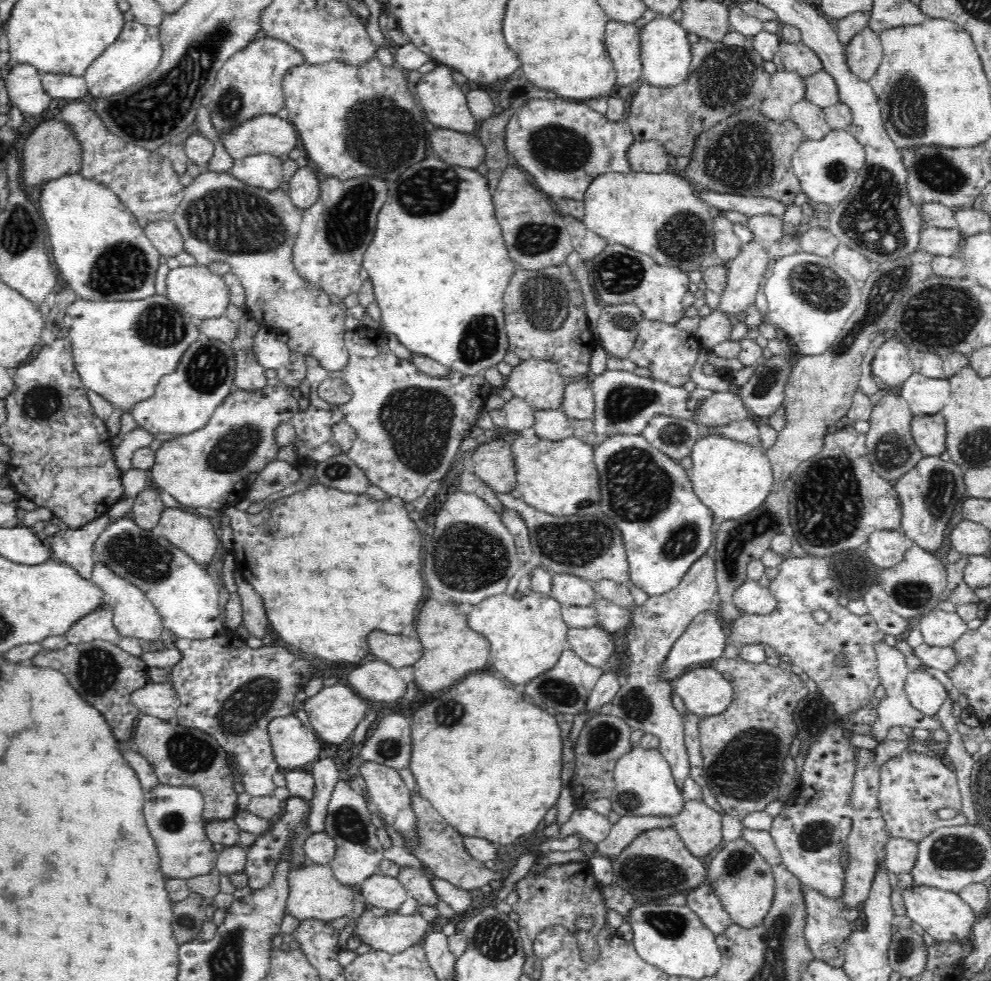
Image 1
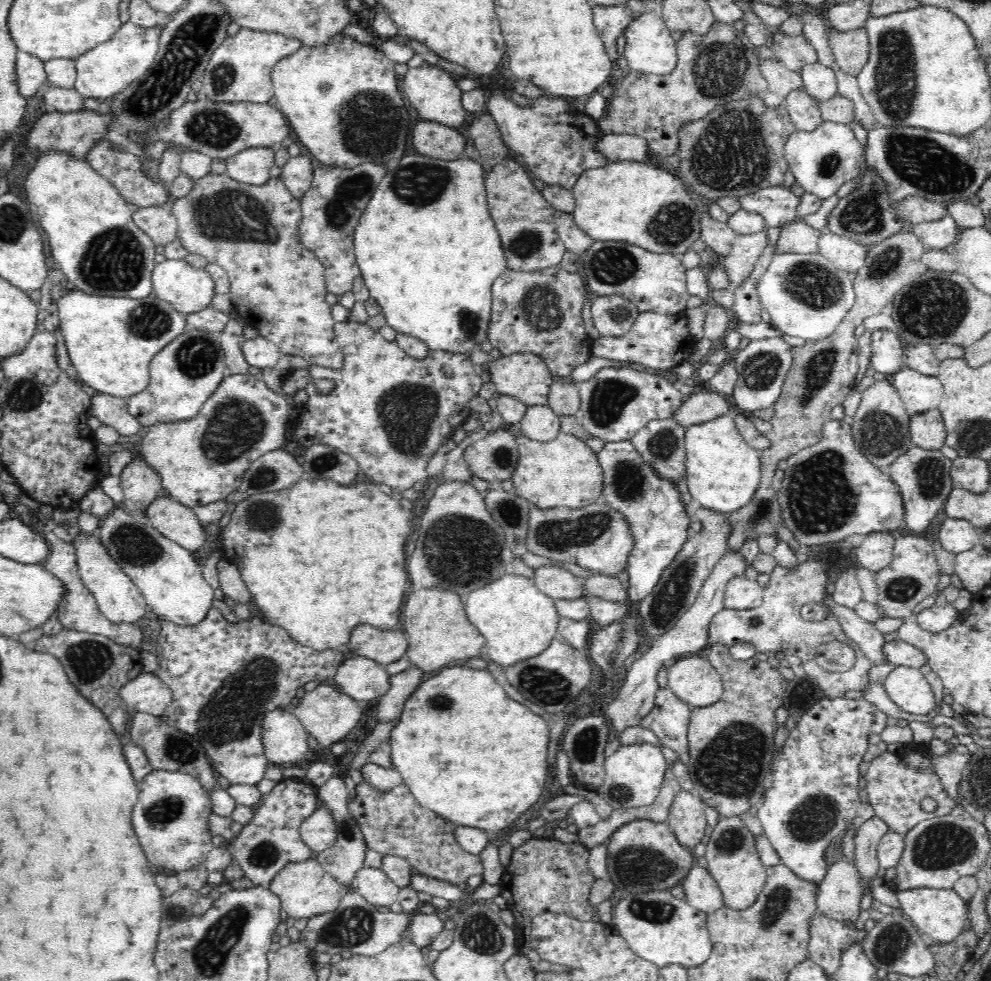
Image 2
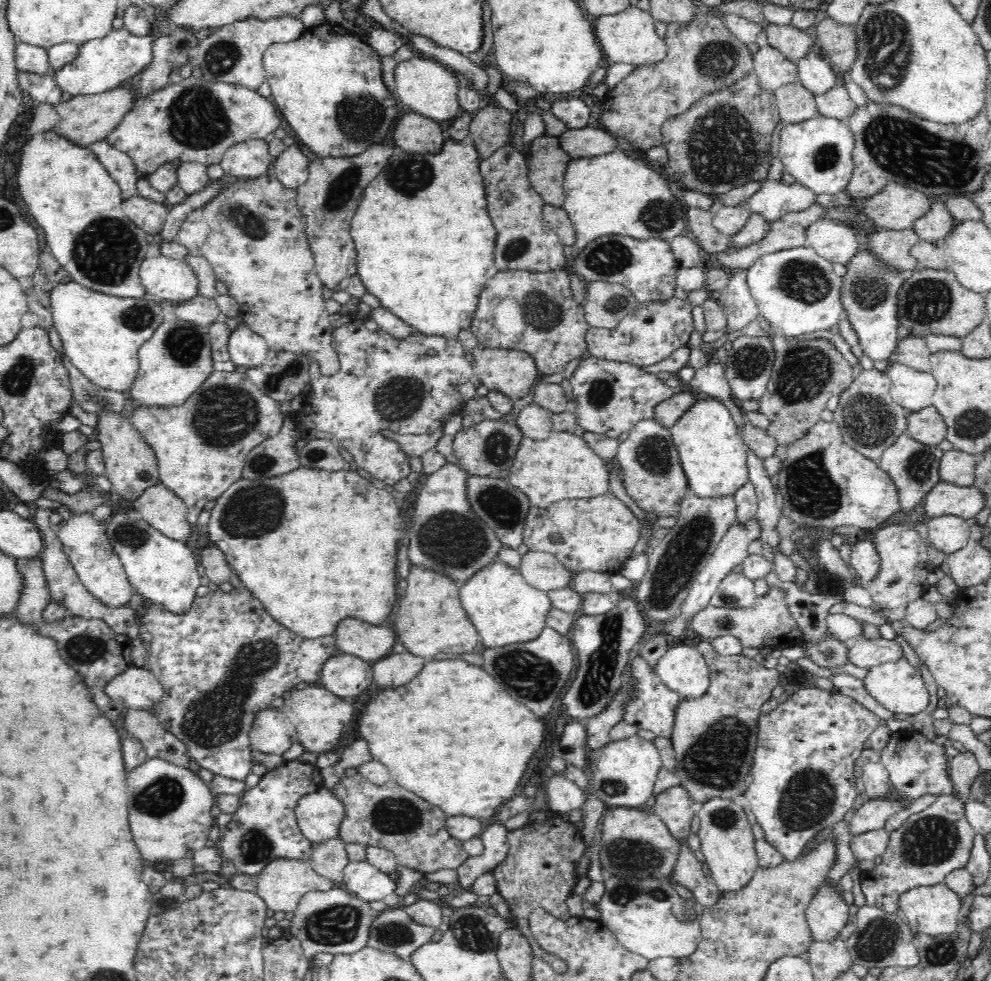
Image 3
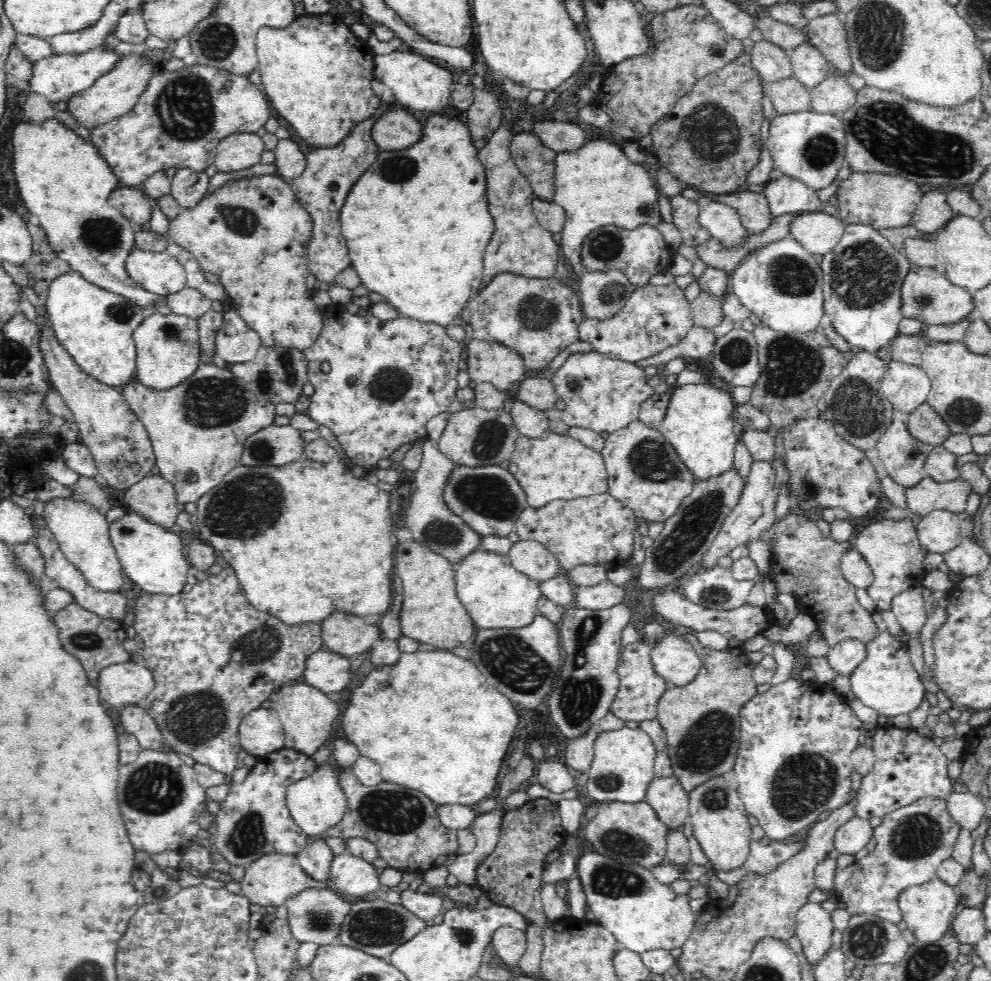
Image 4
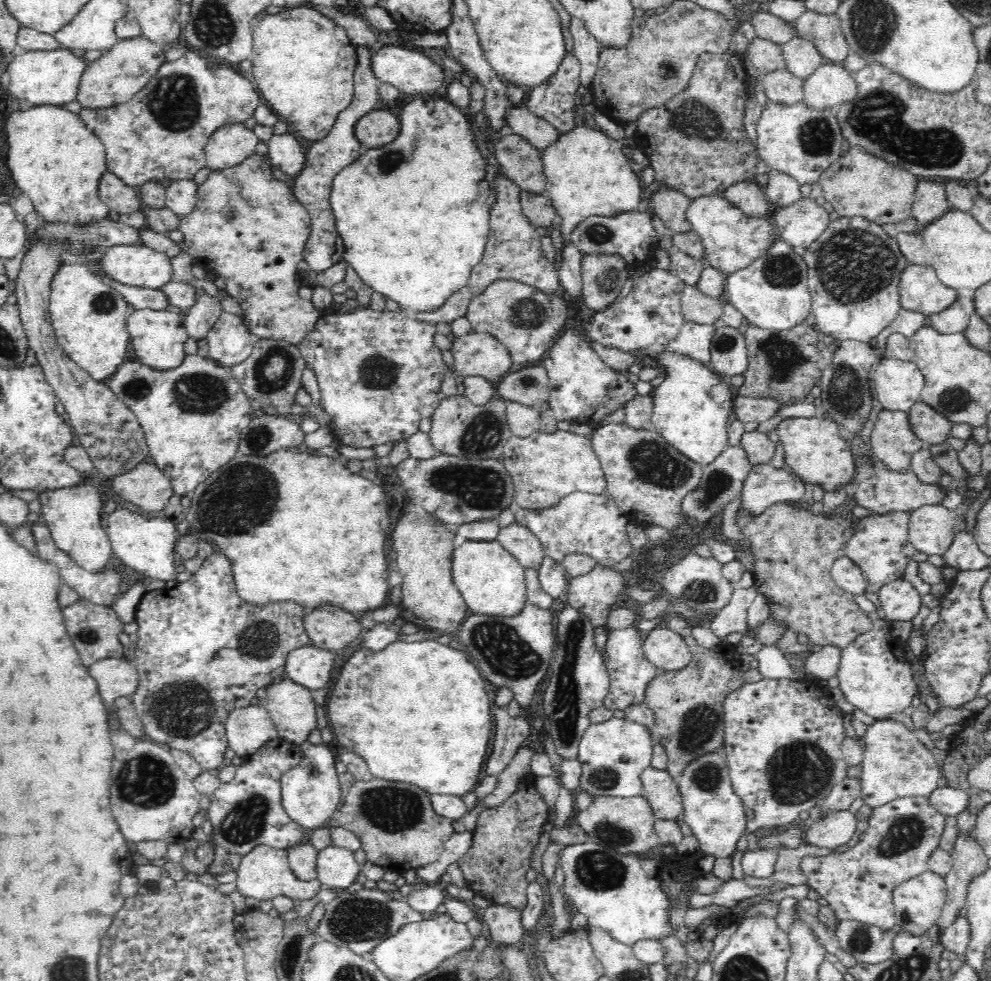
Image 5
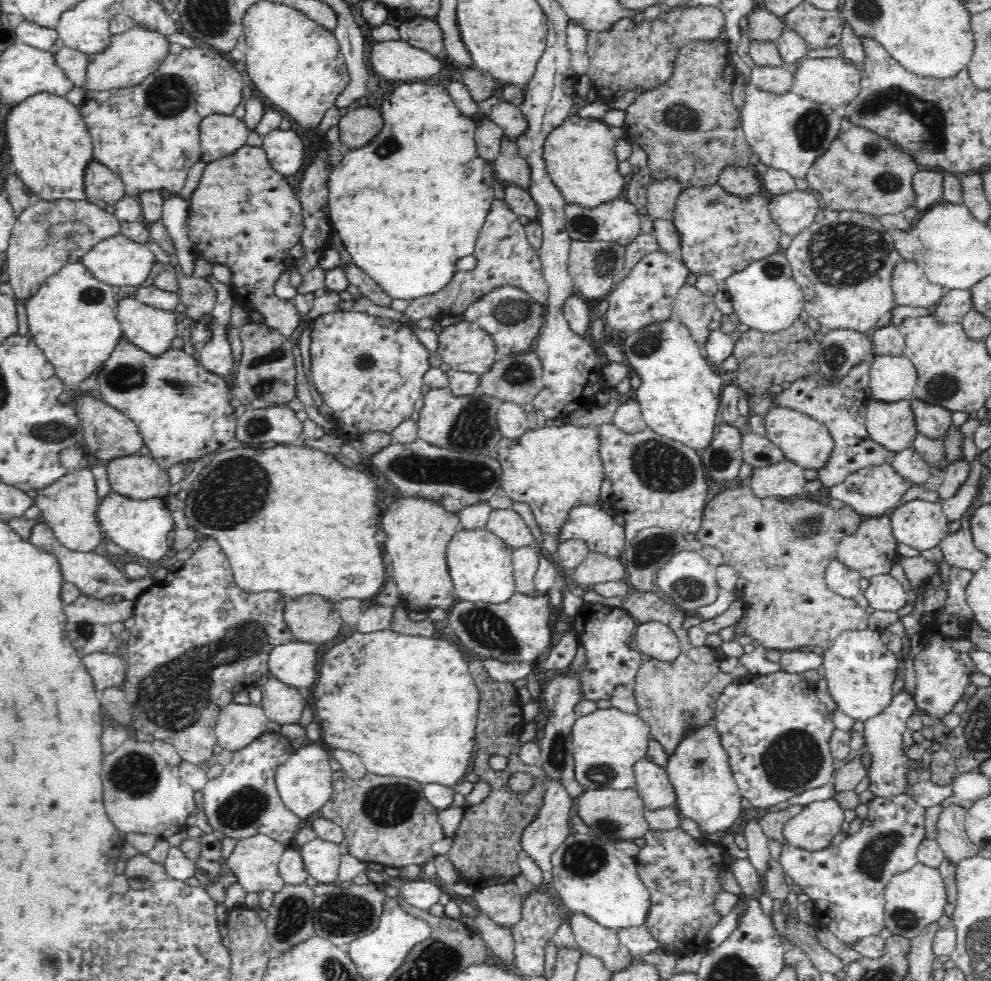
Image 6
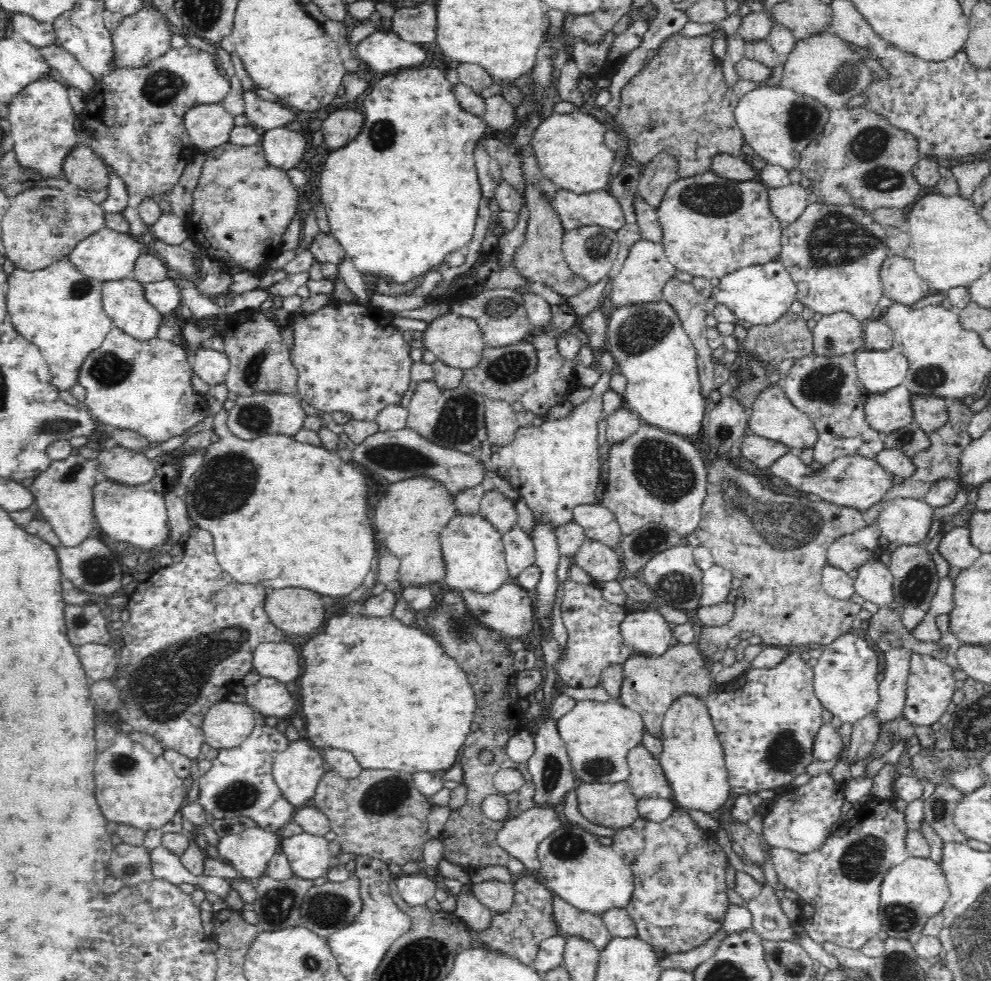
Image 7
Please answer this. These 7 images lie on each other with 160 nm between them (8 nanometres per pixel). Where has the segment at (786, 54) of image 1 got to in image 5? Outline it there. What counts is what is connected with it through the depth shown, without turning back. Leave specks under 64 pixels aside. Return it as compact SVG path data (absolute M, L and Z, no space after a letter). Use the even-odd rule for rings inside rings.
M757 10L749 15L747 19L754 26L756 36L761 39L770 39L770 41L774 41L779 45L788 42L788 39L796 34L790 22L784 21L770 12Z

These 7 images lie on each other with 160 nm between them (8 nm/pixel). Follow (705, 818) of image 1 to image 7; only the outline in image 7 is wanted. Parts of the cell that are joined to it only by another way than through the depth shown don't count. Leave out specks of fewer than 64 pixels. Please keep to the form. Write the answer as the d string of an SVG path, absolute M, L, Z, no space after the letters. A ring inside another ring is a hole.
M642 743L633 746L627 754L629 778L626 783L638 799L672 799L672 789L659 759Z

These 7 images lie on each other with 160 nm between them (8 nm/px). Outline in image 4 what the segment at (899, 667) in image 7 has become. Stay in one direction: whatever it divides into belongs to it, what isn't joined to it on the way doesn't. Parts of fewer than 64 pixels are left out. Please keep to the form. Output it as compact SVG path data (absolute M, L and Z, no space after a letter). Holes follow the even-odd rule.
M891 725L878 726L876 732L872 736L872 752L874 755L874 760L871 766L871 769L862 775L862 783L860 784L859 789L857 790L857 796L855 799L855 815L860 816L862 819L869 821L872 817L882 818L888 812L896 810L896 807L907 805L908 803L914 802L919 798L945 798L952 792L952 786L950 786L950 778L948 777L947 766L949 761L946 757L940 752L939 746L937 746L931 737L920 736L914 729L900 729Z

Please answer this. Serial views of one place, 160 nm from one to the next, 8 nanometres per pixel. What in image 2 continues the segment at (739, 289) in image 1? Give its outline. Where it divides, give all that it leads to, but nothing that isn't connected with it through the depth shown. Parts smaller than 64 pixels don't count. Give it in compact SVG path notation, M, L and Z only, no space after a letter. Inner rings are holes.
M766 229L734 237L730 252L721 262L728 273L731 286L736 286L752 270L754 262L764 252L768 242Z

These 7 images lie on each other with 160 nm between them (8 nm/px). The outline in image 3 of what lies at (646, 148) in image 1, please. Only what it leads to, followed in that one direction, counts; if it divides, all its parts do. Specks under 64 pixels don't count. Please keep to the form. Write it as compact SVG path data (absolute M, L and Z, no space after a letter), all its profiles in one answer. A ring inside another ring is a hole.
M589 127L567 129L557 139L558 146L571 158L589 157L619 150L616 137L602 129Z

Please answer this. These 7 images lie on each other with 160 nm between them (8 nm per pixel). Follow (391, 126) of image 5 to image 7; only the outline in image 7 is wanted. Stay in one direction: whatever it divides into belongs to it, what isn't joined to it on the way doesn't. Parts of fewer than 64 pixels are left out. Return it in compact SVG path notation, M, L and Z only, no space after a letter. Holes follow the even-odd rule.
M335 109L320 126L323 146L329 151L345 147L352 138L360 134L362 122L364 122L364 116L359 110Z

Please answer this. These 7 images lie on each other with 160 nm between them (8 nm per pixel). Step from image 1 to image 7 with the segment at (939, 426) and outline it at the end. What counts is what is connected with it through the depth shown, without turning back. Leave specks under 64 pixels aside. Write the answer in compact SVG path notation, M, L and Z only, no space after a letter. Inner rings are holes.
M913 394L911 398L913 420L924 432L942 426L949 417L946 400L933 394Z

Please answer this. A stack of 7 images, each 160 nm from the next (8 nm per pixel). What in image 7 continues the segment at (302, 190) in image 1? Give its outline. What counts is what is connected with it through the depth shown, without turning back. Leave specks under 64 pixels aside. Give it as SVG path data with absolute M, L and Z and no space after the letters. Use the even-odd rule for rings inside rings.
M272 128L264 131L260 144L266 160L278 169L290 170L302 160L306 150L306 139L297 131Z

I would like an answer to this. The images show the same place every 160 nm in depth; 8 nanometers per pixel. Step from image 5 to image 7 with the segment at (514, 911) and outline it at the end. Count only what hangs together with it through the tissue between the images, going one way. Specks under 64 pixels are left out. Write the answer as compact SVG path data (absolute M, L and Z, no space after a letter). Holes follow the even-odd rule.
M496 879L477 882L471 886L472 894L492 912L505 911L513 899L513 883Z

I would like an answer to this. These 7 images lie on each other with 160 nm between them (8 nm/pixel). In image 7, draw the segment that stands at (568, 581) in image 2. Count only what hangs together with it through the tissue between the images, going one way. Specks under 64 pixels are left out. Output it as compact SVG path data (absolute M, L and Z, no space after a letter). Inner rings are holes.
M496 487L482 493L478 512L482 513L500 533L510 530L514 523L518 522L514 502L506 498Z

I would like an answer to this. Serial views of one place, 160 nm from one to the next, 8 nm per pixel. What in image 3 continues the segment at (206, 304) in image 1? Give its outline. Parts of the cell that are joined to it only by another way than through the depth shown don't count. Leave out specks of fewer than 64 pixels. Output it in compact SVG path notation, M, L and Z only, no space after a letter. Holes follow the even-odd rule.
M159 255L156 258L144 257L139 266L140 282L148 294L155 294L162 299L171 301L174 304L198 295L198 281L194 271L186 264L184 259Z

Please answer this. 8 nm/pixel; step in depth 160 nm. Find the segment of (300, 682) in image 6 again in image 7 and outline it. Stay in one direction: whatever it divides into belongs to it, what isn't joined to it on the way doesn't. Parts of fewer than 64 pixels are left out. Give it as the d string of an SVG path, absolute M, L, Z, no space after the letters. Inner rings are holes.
M260 643L252 651L252 667L262 677L296 682L301 673L301 657L292 643Z

